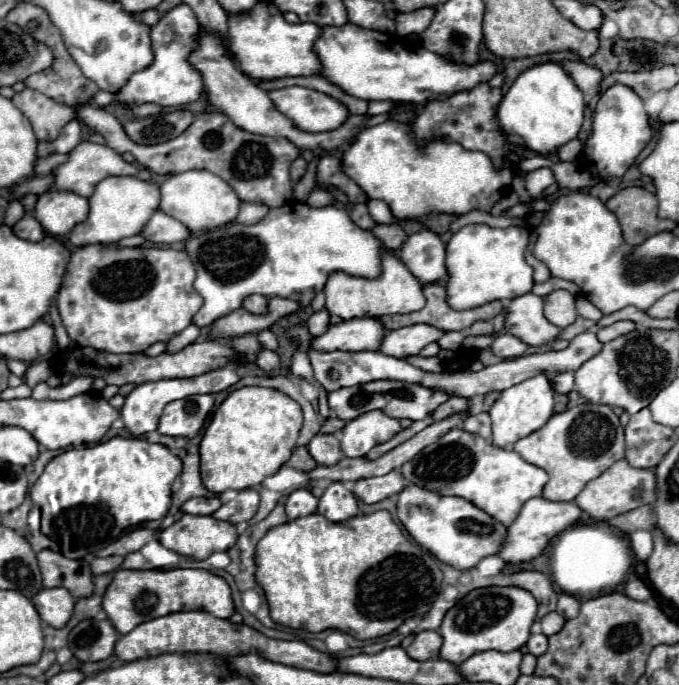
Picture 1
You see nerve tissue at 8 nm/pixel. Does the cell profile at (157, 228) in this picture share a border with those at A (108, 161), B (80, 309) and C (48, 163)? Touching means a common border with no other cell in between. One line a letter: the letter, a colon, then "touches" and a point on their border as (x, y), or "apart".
A: apart
B: touches (161, 244)
C: apart

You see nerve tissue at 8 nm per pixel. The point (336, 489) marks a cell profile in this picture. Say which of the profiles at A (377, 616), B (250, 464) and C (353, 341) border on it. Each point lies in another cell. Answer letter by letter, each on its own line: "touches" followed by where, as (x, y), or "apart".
A: touches (334, 521)
B: apart
C: apart

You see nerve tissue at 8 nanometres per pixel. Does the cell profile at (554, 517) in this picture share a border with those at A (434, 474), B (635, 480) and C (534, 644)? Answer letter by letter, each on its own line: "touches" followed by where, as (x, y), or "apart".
A: touches (520, 509)
B: touches (579, 507)
C: apart

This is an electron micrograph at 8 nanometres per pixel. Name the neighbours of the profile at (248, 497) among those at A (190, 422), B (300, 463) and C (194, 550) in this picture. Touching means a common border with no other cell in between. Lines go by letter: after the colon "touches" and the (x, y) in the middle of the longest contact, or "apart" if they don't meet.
A: apart
B: apart
C: touches (223, 520)

